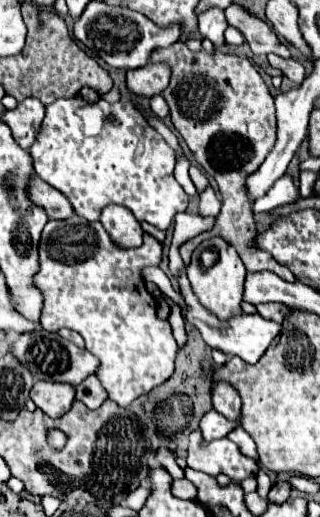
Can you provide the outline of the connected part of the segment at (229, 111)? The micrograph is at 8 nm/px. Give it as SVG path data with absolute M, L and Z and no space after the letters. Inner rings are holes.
M180 41L166 49L156 49L152 53L152 63L166 63L172 69L170 85L166 87L166 103L172 111L172 123L186 141L196 163L216 179L222 195L222 211L214 229L180 245L178 251L184 263L190 263L190 253L200 241L222 235L226 243L236 247L248 271L268 269L286 281L296 281L294 273L280 265L270 253L250 249L250 241L256 237L256 225L244 181L246 175L260 167L262 159L266 159L276 143L274 99L260 73L246 57L224 55L220 49L214 55L206 51L194 53Z

